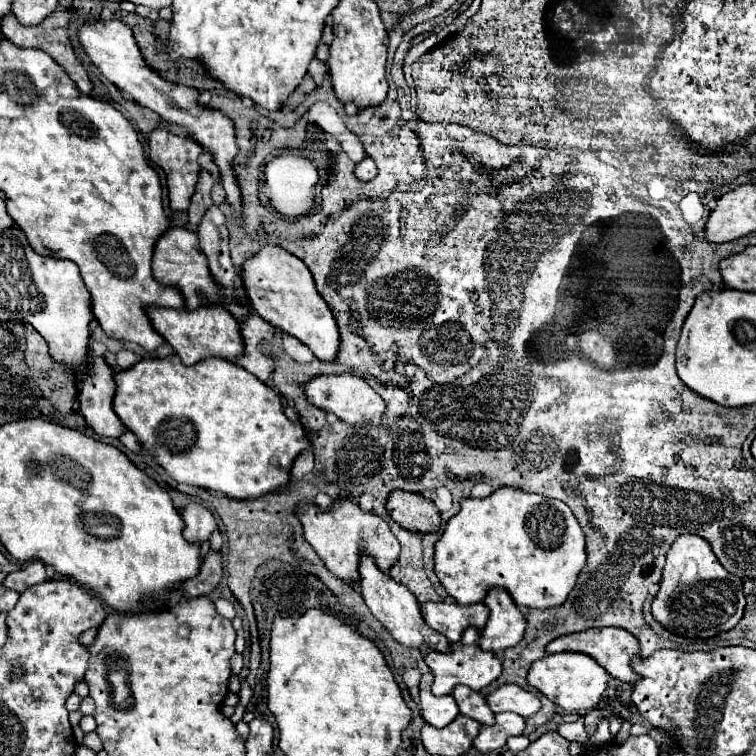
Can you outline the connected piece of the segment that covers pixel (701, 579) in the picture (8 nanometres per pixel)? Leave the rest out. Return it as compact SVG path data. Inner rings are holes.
M679 535L667 551L661 589L653 599L653 617L673 635L705 639L733 629L743 609L743 581L723 569L703 537Z

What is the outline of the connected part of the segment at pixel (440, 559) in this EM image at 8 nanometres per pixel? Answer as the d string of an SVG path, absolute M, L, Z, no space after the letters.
M499 487L485 499L469 497L461 501L461 511L447 521L447 527L435 545L435 575L447 595L461 605L481 603L489 589L503 587L519 607L549 609L567 601L567 595L577 583L577 575L585 567L585 557L585 533L573 511L563 501L511 487Z

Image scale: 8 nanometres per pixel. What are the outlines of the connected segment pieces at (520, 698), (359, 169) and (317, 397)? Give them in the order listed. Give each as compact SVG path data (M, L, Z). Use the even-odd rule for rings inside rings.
M503 685L497 691L493 691L487 697L487 703L491 707L493 713L517 713L521 717L531 717L541 709L541 701L537 699L537 695L517 687L517 685Z
M365 157L361 163L357 163L355 165L355 175L359 177L359 179L373 179L375 175L377 175L377 167L375 167L375 161L371 159L371 157Z
M321 375L321 377L315 377L311 379L305 387L305 395L307 399L327 411L327 413L335 413L341 421L349 423L349 425L373 425L373 427L379 427L381 425L381 419L385 415L385 401L369 387L367 381L355 377L355 375Z

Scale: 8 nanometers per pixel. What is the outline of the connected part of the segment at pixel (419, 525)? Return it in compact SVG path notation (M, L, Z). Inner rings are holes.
M393 491L387 499L387 513L397 525L413 533L437 533L441 525L435 503L419 493Z

